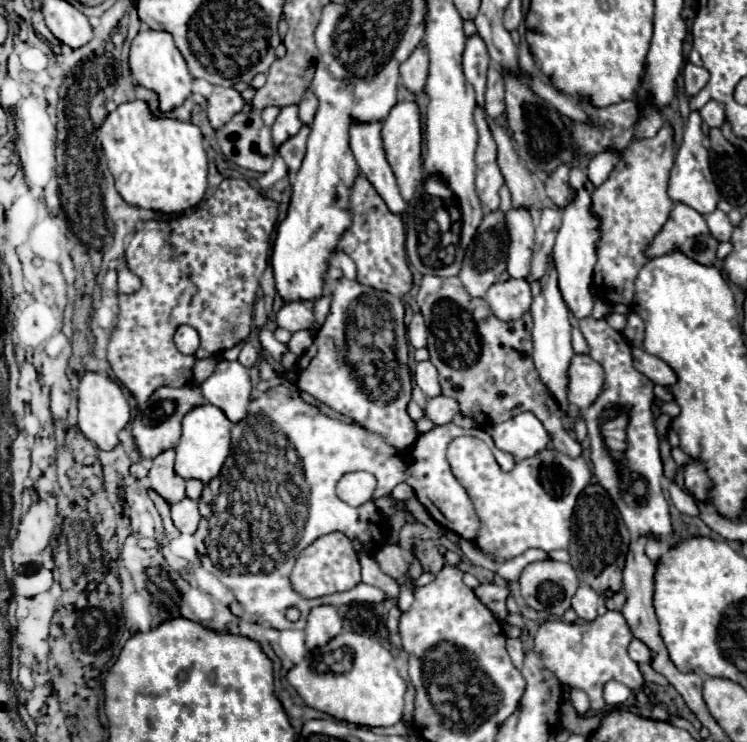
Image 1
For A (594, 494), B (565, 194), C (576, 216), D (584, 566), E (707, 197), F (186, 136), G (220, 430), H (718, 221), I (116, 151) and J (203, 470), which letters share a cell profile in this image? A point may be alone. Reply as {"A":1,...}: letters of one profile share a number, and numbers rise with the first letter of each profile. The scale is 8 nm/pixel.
{"A":1,"B":2,"C":3,"D":1,"E":4,"F":5,"G":6,"H":7,"I":5,"J":6}

